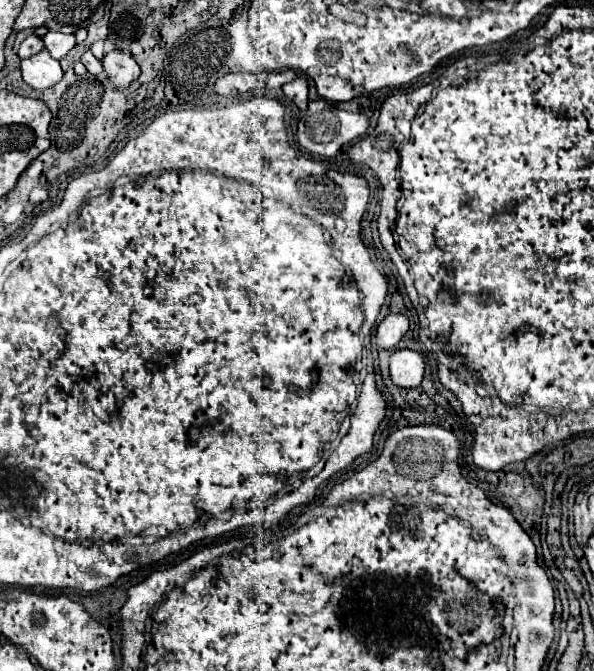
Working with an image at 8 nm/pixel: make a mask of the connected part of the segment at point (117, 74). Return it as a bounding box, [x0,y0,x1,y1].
[103,48,139,90]

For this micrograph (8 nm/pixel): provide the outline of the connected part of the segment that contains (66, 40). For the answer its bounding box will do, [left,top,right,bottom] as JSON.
[43,32,75,60]

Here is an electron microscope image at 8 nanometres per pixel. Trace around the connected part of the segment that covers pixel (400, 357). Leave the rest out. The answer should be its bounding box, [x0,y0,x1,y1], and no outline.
[391,350,425,388]

